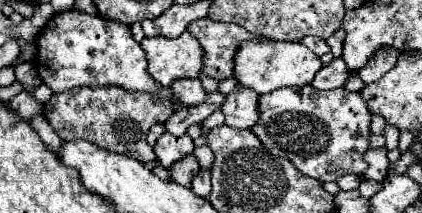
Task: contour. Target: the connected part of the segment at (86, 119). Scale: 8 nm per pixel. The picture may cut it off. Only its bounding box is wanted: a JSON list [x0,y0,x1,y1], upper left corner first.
[44,86,172,162]

